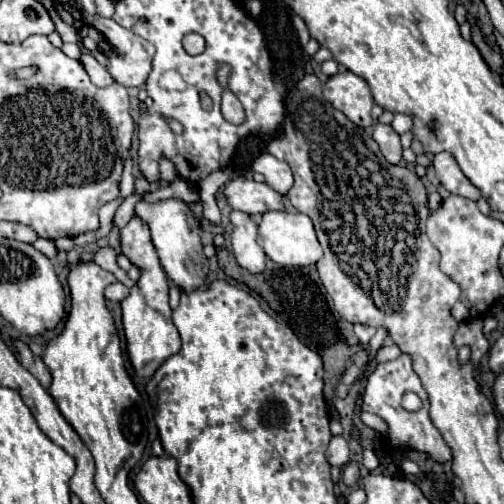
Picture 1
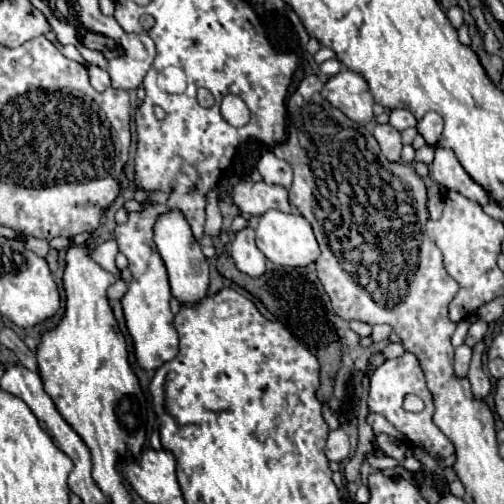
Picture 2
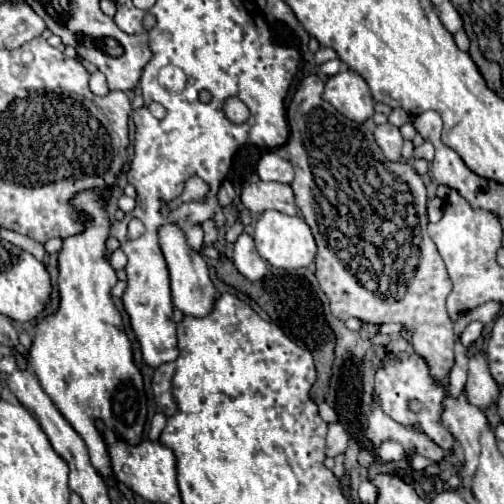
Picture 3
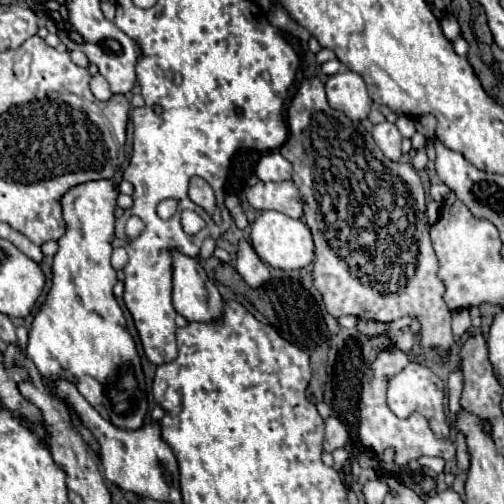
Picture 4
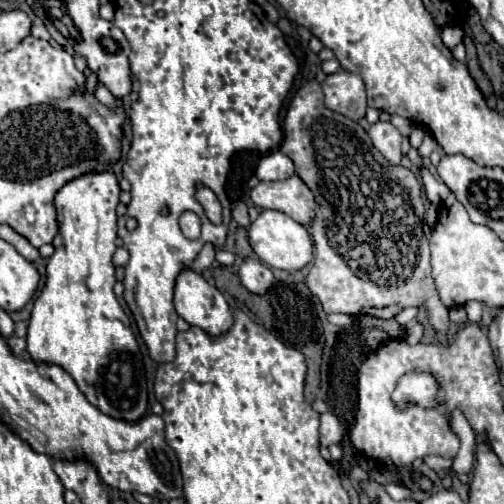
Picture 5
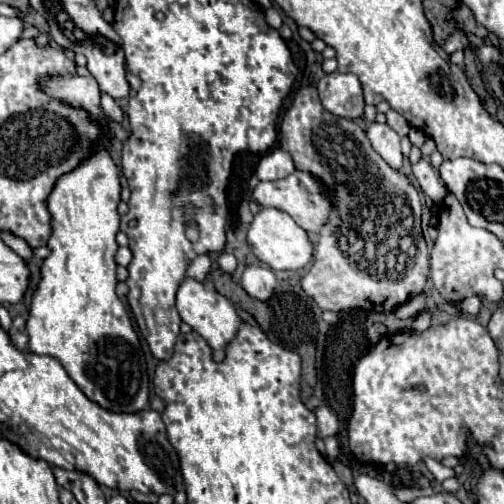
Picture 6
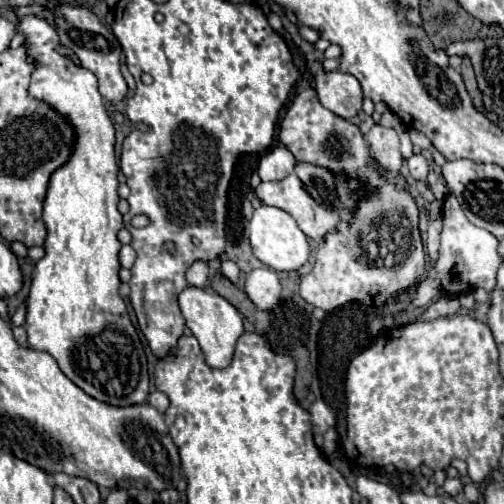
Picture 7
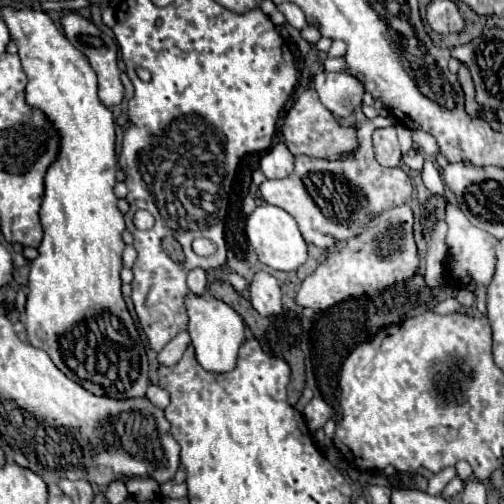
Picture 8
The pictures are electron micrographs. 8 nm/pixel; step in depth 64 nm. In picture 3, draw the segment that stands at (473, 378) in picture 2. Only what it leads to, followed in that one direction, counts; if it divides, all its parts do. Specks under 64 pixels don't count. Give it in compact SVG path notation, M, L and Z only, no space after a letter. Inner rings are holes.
M476 354L470 358L470 372L468 372L468 386L466 386L466 396L470 404L480 406L490 406L496 402L500 394L500 386L494 382L486 358L482 354Z

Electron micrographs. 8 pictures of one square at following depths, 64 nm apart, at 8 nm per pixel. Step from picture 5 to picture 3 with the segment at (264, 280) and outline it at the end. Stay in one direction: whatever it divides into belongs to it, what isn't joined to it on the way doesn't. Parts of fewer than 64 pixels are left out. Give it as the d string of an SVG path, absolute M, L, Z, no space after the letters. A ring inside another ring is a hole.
M242 232L232 248L232 262L238 268L240 274L244 274L248 280L260 280L266 276L266 262L256 252L254 240L248 232Z

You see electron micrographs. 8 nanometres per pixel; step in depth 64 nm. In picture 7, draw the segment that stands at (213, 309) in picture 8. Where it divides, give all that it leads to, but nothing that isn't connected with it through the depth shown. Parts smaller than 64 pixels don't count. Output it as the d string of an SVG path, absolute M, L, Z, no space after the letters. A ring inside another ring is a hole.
M188 286L180 292L178 306L180 306L180 312L186 320L186 326L192 330L192 334L198 338L198 342L202 346L206 364L212 368L226 368L234 356L236 342L244 332L240 312L226 298L218 296L216 292L210 294L202 288L196 288L196 286Z

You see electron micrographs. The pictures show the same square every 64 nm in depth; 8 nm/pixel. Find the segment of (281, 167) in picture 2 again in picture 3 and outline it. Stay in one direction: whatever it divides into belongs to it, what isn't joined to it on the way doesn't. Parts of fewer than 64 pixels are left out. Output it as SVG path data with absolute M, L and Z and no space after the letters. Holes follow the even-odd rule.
M266 152L260 162L258 162L258 176L264 182L282 182L282 184L290 184L294 178L294 170L292 164L284 158L280 158L274 152Z

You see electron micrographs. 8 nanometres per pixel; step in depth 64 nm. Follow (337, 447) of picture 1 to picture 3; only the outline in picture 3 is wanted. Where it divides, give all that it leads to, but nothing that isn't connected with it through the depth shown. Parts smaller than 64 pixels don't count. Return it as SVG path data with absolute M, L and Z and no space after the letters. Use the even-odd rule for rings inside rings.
M340 422L328 426L328 436L326 436L326 456L334 458L338 454L344 454L348 448L348 432L342 428Z

